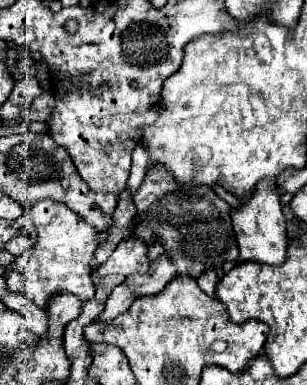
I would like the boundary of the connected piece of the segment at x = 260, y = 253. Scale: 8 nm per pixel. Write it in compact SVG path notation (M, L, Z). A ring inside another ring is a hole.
M260 183L248 203L244 203L240 209L232 209L232 225L236 231L242 261L256 261L262 265L282 265L286 261L286 221L282 215L280 197L274 193L274 189L276 183Z

